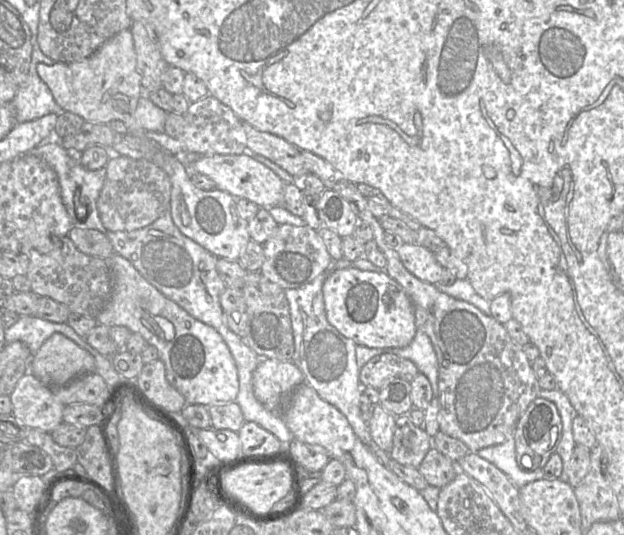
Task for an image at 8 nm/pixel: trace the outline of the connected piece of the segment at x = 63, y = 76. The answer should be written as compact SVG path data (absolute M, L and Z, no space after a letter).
M126 29L104 42L91 56L81 61L56 62L53 65L39 63L36 71L63 111L77 114L91 123L108 124L120 120L126 125L129 134L139 139L149 139L145 137L146 130L136 119L137 104L144 95L136 60L133 35L130 29Z

